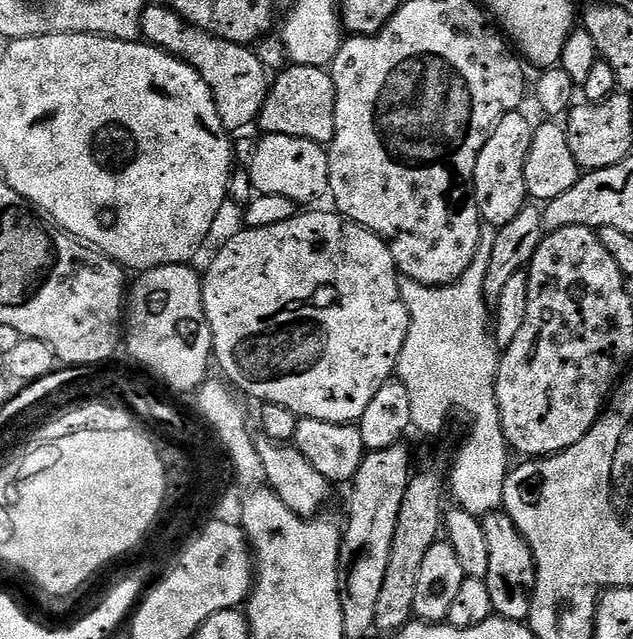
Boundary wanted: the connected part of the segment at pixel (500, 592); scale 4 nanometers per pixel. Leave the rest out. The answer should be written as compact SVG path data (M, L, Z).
M503 508L486 514L481 520L481 527L486 535L487 554L490 557L484 582L486 587L490 587L492 612L508 621L527 622L532 610L532 596L536 590L536 560L532 548L526 543L522 531L514 527L514 519L510 519Z

